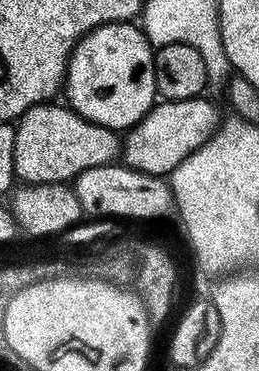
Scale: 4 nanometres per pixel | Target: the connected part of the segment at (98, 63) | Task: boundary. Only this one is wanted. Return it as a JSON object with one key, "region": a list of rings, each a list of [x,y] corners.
{"region":[[[129,22],[104,24],[85,34],[70,54],[66,69],[64,98],[71,110],[92,124],[125,132],[152,109],[158,98],[155,47],[146,39],[141,25]]]}

